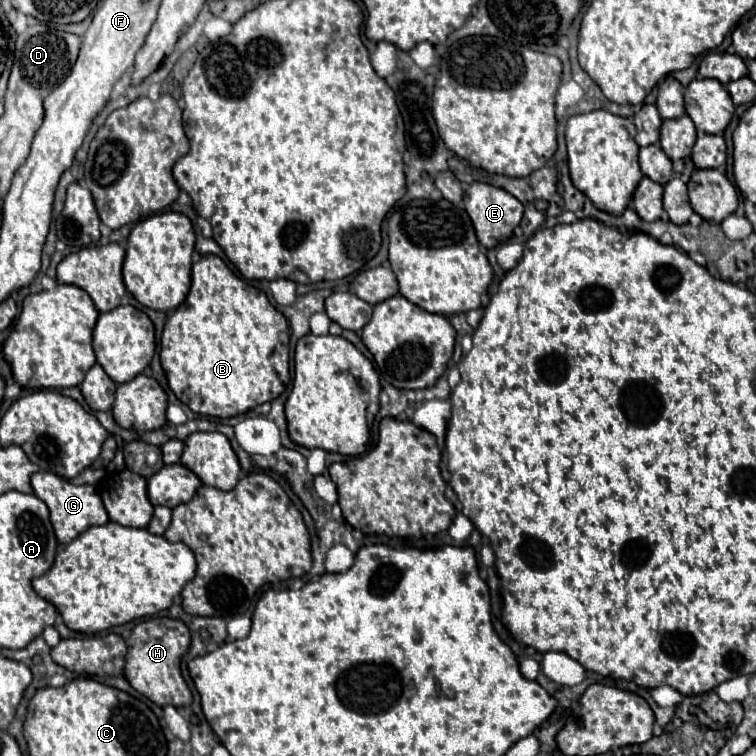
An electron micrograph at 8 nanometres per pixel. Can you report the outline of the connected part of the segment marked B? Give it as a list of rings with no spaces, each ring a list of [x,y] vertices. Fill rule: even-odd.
[[[204,255],[192,267],[192,287],[186,301],[166,319],[160,339],[160,363],[172,393],[194,413],[236,417],[266,401],[274,401],[290,381],[290,331],[286,317],[256,287],[234,275],[216,255]]]

